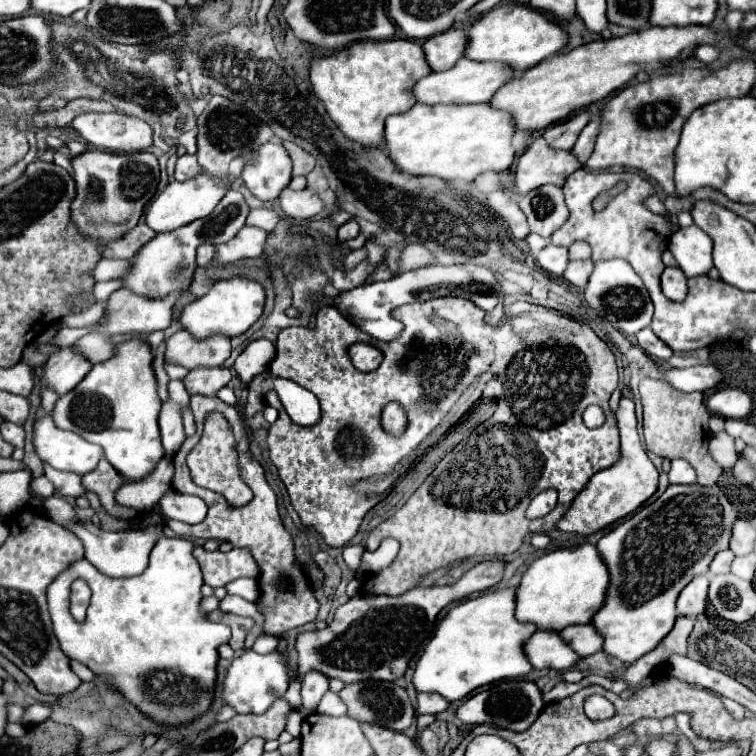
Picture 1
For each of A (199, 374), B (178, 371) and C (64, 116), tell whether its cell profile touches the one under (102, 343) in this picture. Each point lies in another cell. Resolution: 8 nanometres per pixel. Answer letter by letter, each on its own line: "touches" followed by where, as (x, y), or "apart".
A: apart
B: apart
C: apart

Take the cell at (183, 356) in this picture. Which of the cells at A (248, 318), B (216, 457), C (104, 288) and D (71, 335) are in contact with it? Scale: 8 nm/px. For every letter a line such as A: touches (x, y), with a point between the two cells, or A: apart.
A: touches (206, 336)
B: apart
C: apart
D: apart

